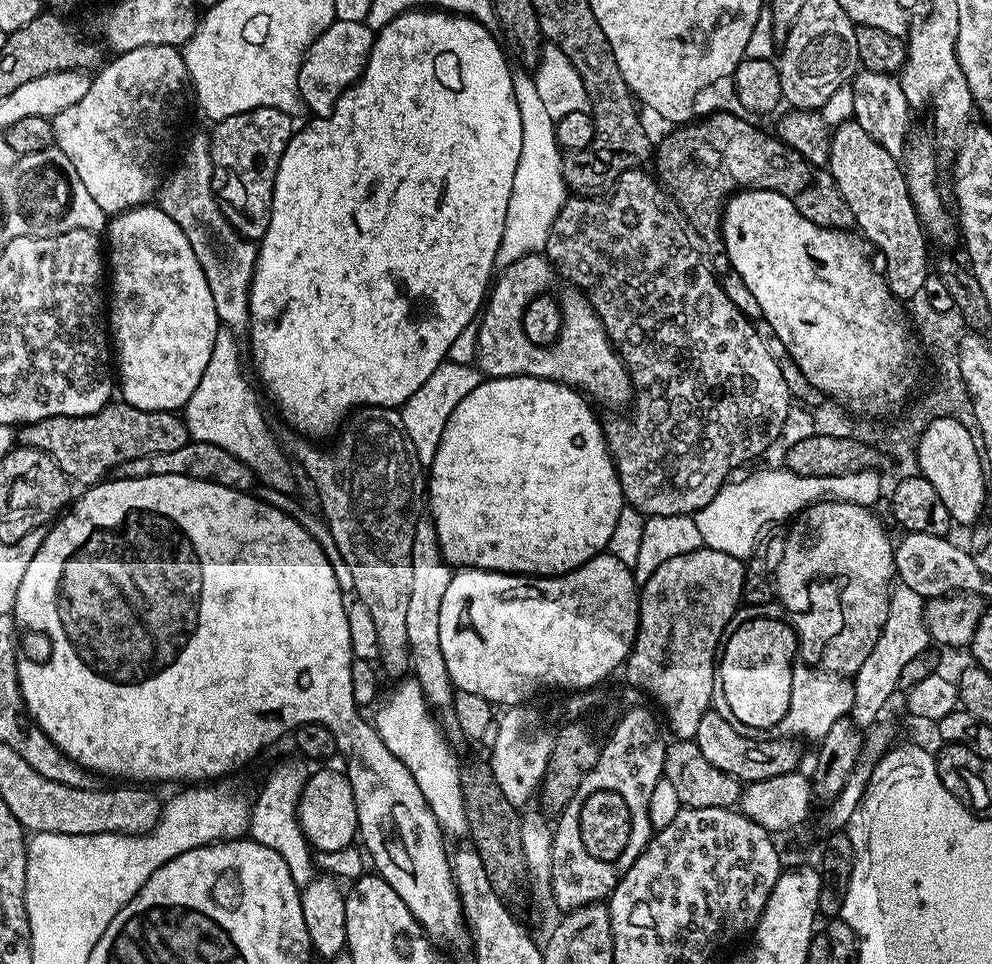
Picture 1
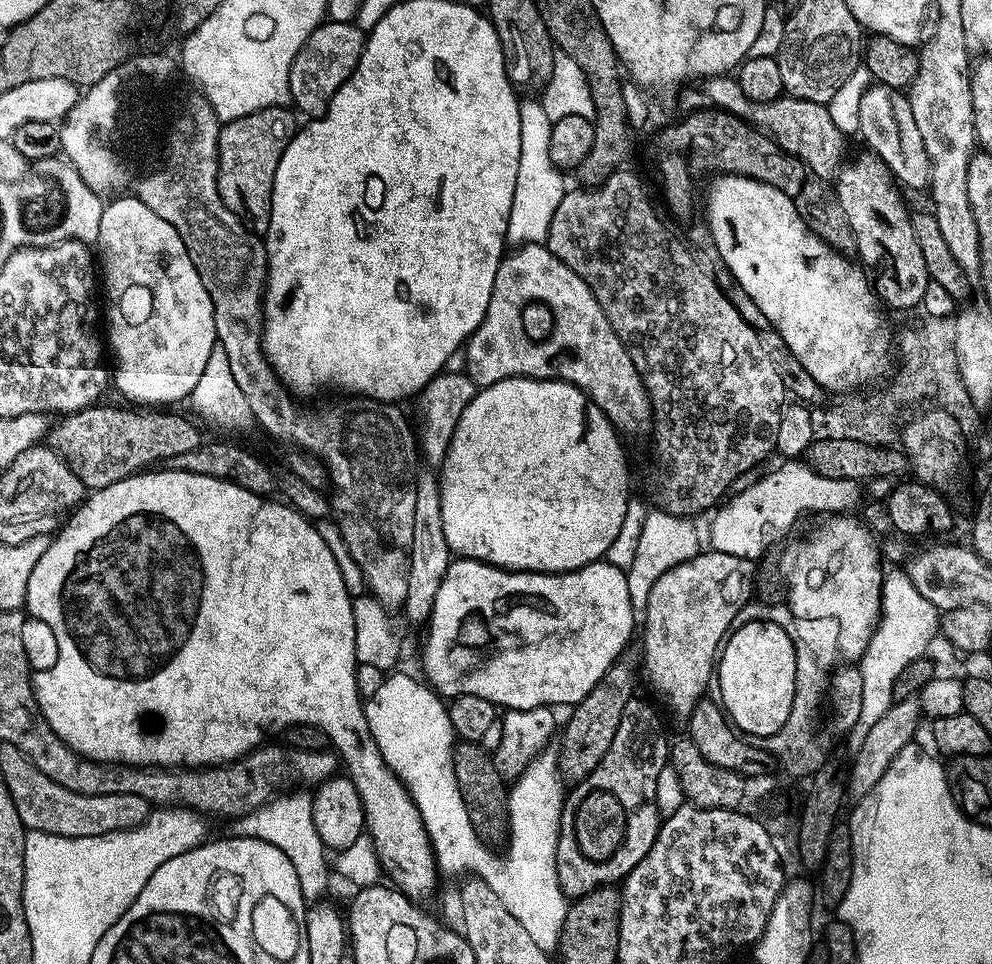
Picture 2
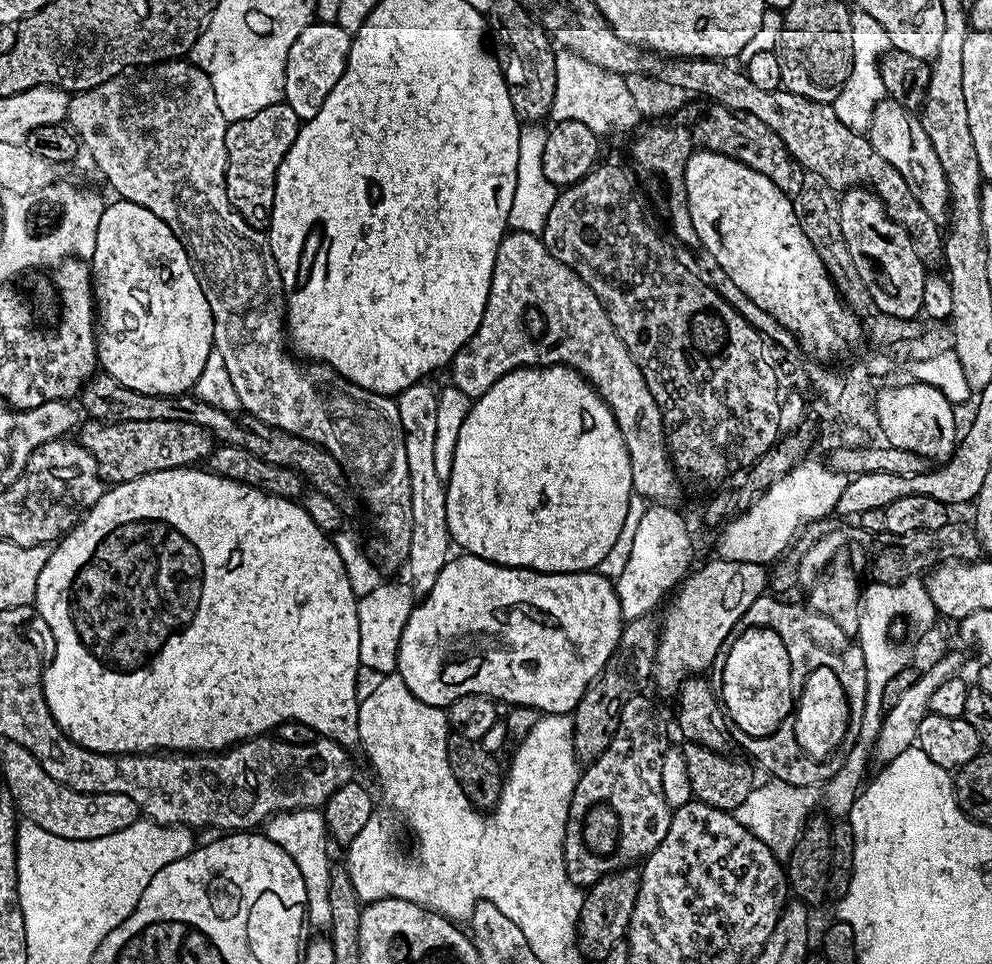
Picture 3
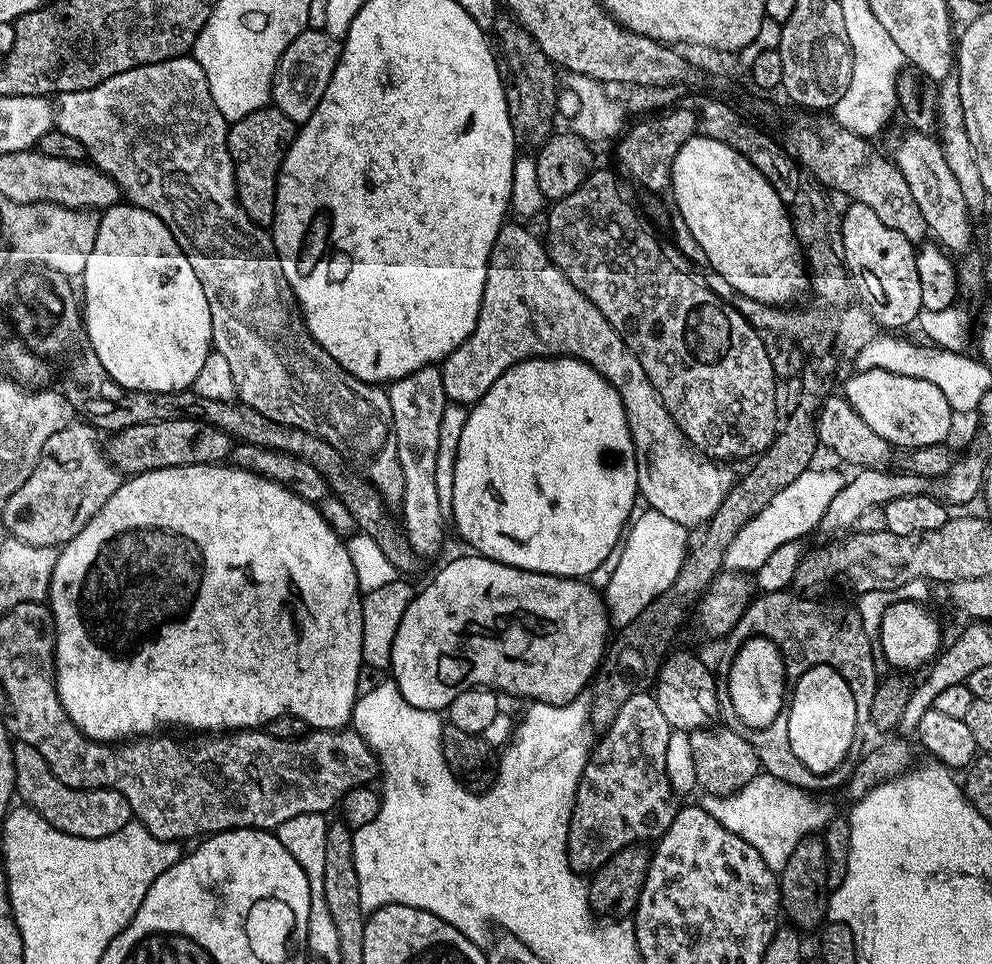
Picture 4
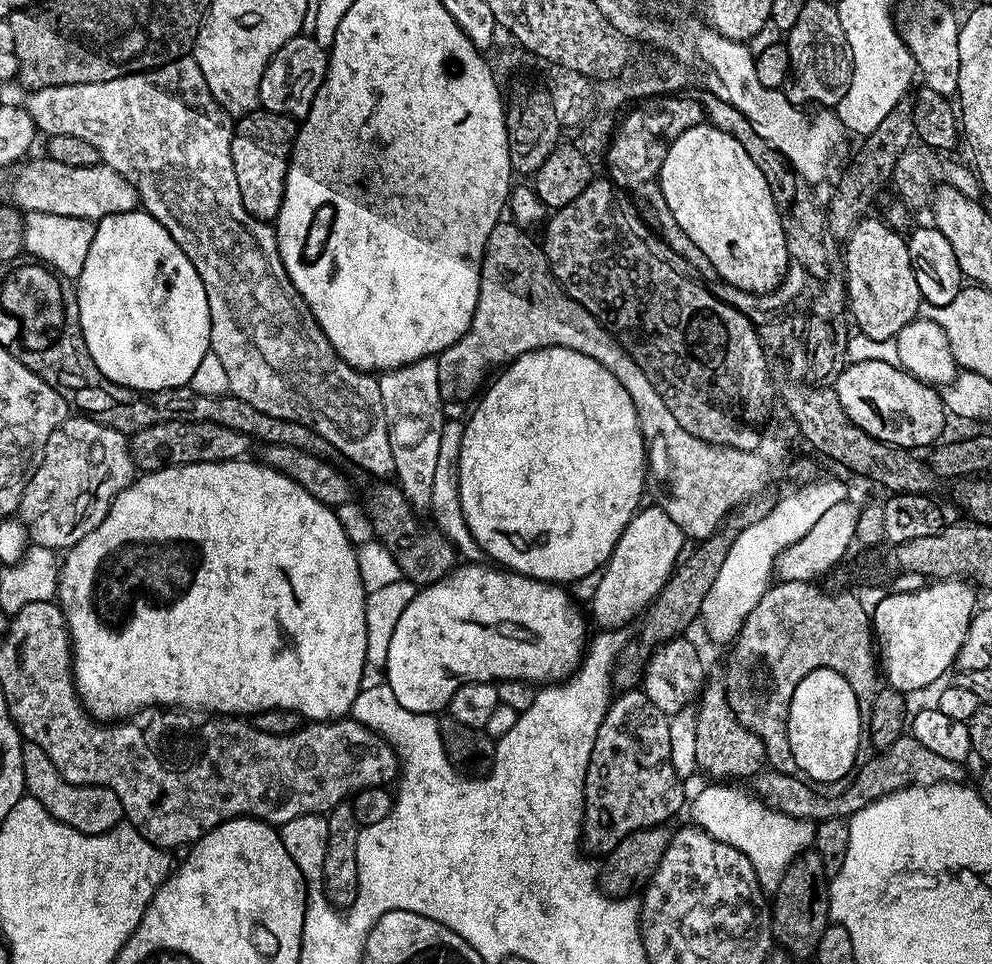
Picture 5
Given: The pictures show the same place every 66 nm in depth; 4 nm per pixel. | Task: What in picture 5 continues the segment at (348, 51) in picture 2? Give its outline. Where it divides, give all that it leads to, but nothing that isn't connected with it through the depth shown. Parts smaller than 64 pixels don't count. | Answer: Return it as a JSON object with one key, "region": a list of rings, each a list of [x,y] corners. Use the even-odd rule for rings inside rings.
{"region":[[[298,35],[290,38],[266,66],[260,82],[259,107],[265,112],[277,112],[283,116],[303,118],[328,74],[328,52],[311,36]]]}

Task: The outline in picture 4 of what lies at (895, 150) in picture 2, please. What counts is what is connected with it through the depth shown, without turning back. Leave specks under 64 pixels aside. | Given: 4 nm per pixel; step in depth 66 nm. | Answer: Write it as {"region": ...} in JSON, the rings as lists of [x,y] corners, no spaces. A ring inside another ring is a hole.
{"region":[[[905,131],[905,136],[896,144],[894,159],[898,170],[906,178],[911,192],[914,194],[914,202],[918,202],[918,210],[922,210],[922,218],[926,218],[926,226],[933,237],[937,236],[939,247],[949,253],[957,254],[968,244],[968,216],[970,210],[964,204],[962,190],[958,190],[958,182],[954,179],[954,174],[950,174],[950,166],[946,166],[946,158],[940,149],[939,139],[933,138],[926,132]]]}

